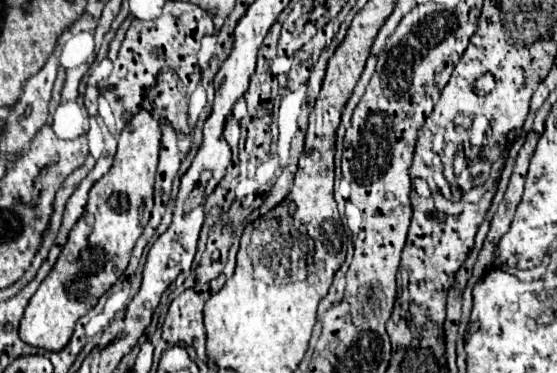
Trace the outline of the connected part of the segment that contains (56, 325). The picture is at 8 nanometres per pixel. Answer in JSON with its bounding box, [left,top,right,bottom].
[20,109,160,351]

